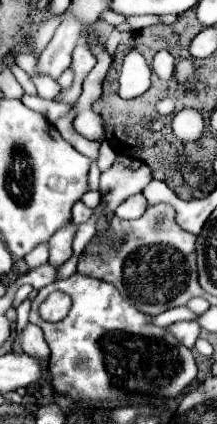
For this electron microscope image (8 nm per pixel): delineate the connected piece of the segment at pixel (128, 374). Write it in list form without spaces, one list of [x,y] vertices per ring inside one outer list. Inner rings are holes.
[[[79,272],[39,290],[31,302],[29,322],[43,328],[51,348],[49,372],[53,392],[67,396],[75,404],[115,408],[133,396],[173,400],[197,378],[199,372],[193,352],[167,328],[155,326],[153,316],[143,314],[125,302],[115,286]],[[55,290],[67,292],[73,306],[65,320],[51,324],[39,318],[39,304],[45,300],[45,292]]]

